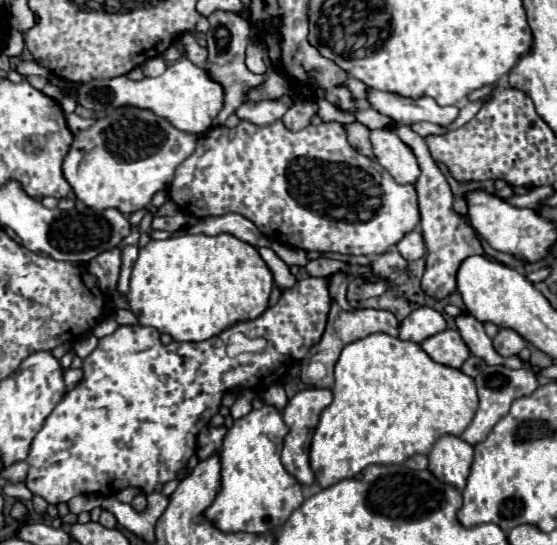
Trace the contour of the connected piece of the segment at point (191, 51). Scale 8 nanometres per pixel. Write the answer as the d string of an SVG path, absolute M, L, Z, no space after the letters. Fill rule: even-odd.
M186 31L186 35L182 35L182 39L178 39L184 47L184 55L198 67L206 67L206 49L200 47L194 39L192 31Z

